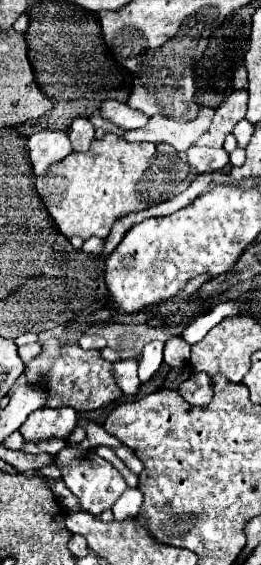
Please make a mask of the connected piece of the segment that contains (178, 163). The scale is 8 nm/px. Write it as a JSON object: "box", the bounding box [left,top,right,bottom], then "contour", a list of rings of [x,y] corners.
{"box":[35,133,189,241],"contour":[[[109,133],[105,135],[105,139],[91,143],[91,149],[87,153],[69,153],[63,161],[53,163],[47,169],[45,179],[39,179],[35,187],[49,215],[53,217],[59,233],[65,235],[67,239],[79,235],[85,241],[89,237],[105,239],[113,223],[123,215],[143,211],[153,205],[159,205],[161,201],[171,199],[185,187],[183,179],[187,177],[187,173],[189,167],[179,159],[173,147],[167,147],[163,143],[127,143],[125,139]]]}

